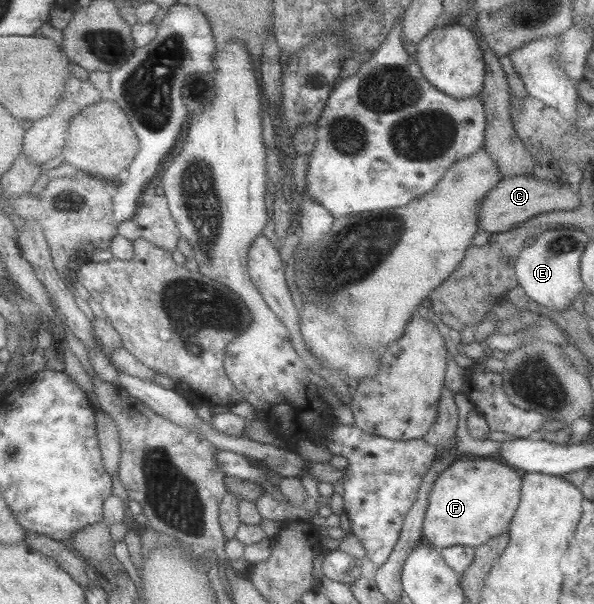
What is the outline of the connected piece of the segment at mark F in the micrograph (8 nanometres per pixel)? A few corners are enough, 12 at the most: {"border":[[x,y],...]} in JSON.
{"border":[[457,457],[436,473],[422,535],[476,548],[515,514],[526,471]]}

